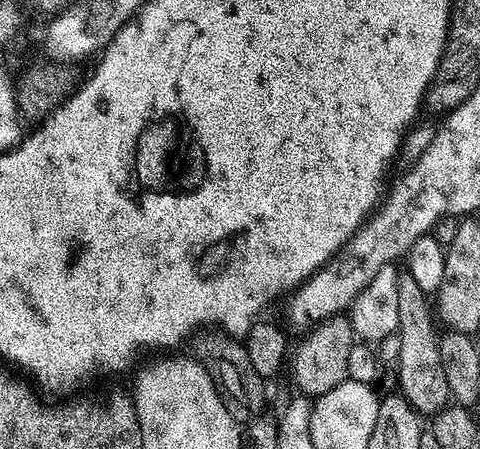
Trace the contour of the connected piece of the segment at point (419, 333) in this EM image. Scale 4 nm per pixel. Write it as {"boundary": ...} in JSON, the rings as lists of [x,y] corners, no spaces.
{"boundary":[[[410,271],[399,272],[397,284],[397,322],[399,331],[399,388],[398,391],[411,403],[416,412],[431,418],[448,407],[452,399],[449,382],[445,382],[445,370],[441,366],[441,336],[435,333],[433,304],[429,301],[428,293],[417,286]]]}

